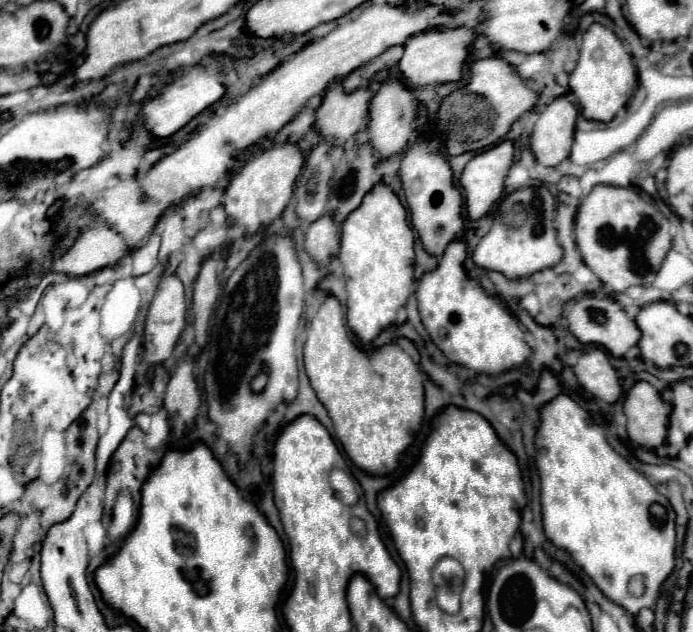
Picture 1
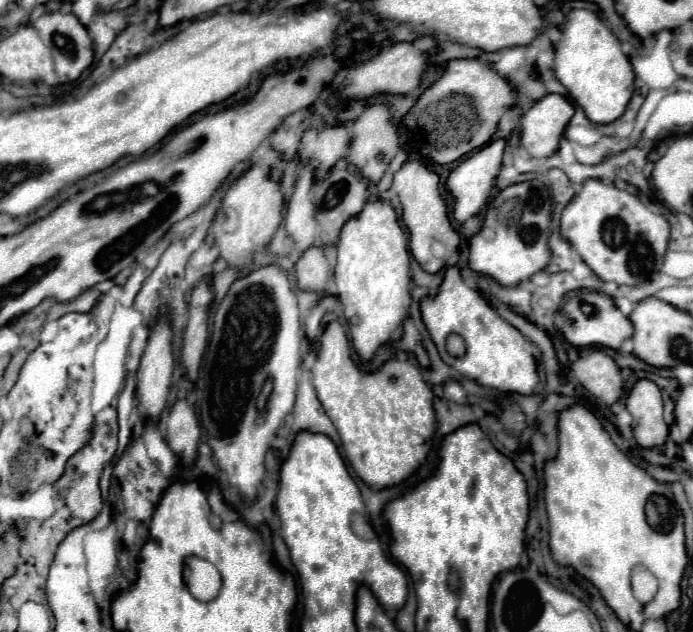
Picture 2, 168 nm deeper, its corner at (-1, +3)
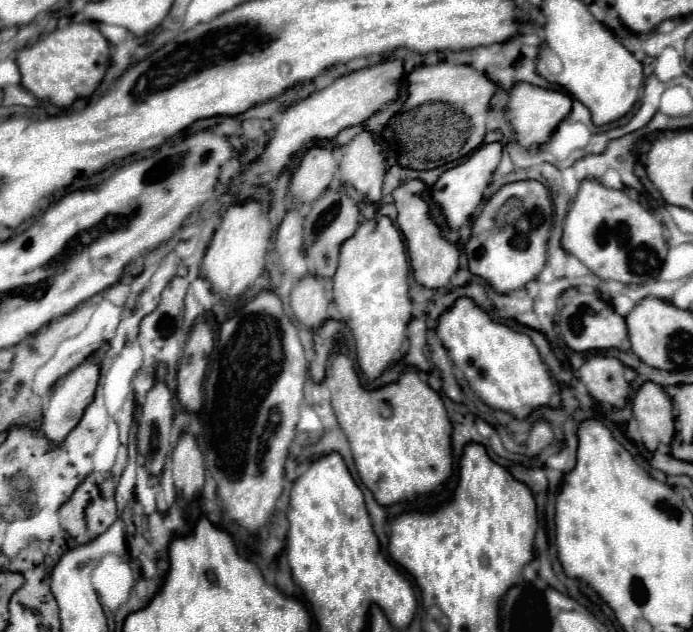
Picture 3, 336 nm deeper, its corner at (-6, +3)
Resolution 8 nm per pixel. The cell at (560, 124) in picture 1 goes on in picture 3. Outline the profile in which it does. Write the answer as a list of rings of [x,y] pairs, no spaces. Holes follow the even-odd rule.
[[[515,82],[509,90],[509,100],[505,108],[513,114],[511,126],[517,136],[517,142],[521,146],[541,146],[545,144],[545,140],[549,140],[553,128],[557,128],[557,124],[571,112],[571,96],[557,90],[539,88],[527,82]]]

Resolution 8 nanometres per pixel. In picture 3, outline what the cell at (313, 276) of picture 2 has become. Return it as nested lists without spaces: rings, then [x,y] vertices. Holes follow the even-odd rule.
[[[315,276],[303,278],[291,292],[291,310],[299,324],[317,330],[327,320],[327,296],[323,282]]]

